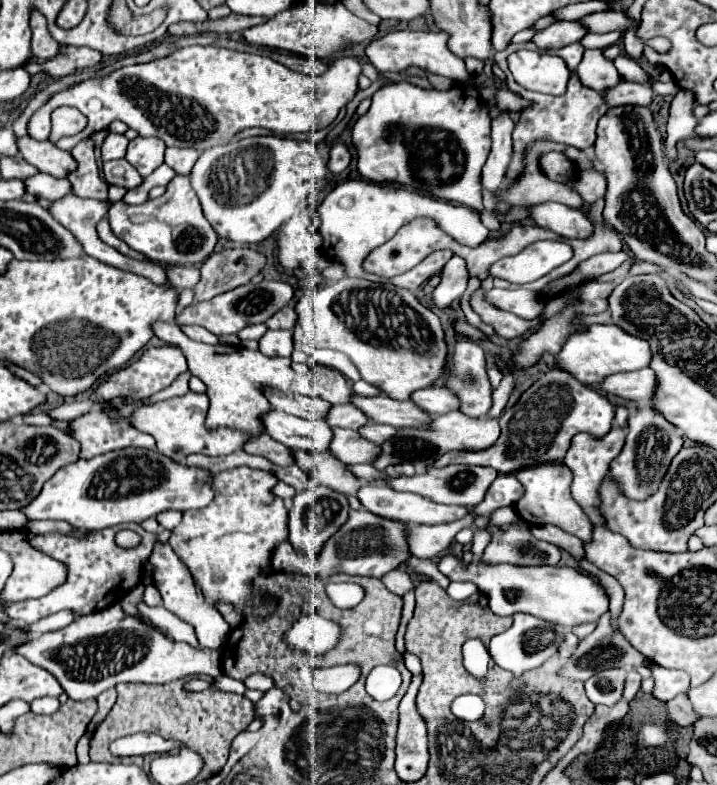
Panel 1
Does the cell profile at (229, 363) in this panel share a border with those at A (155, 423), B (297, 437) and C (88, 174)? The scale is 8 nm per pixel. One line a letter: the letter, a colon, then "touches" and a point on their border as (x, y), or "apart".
A: touches (221, 426)
B: touches (260, 420)
C: apart

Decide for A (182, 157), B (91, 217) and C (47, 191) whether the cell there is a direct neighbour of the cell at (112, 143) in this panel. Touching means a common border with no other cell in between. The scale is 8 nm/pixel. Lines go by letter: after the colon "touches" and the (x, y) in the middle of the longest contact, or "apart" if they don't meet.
A: apart
B: apart
C: apart

